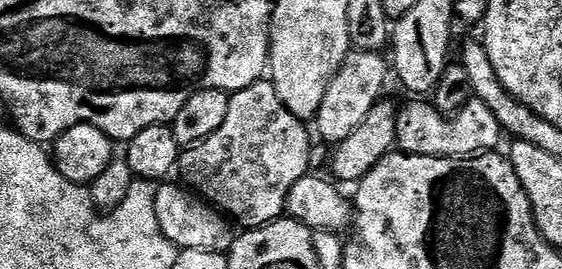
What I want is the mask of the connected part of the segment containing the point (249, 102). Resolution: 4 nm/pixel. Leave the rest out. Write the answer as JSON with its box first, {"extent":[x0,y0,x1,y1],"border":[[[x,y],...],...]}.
{"extent":[178,81,313,228],"border":[[[271,81],[255,83],[229,98],[226,121],[222,121],[219,129],[214,129],[214,133],[210,133],[210,137],[201,143],[193,143],[191,147],[181,150],[178,175],[185,179],[183,182],[205,203],[211,203],[229,220],[237,224],[240,222],[241,228],[265,227],[267,223],[285,214],[284,202],[290,189],[294,189],[294,181],[309,174],[308,162],[312,159],[313,136],[310,131],[308,136],[304,127],[307,127],[305,120],[294,117],[294,113],[286,109]]]}

